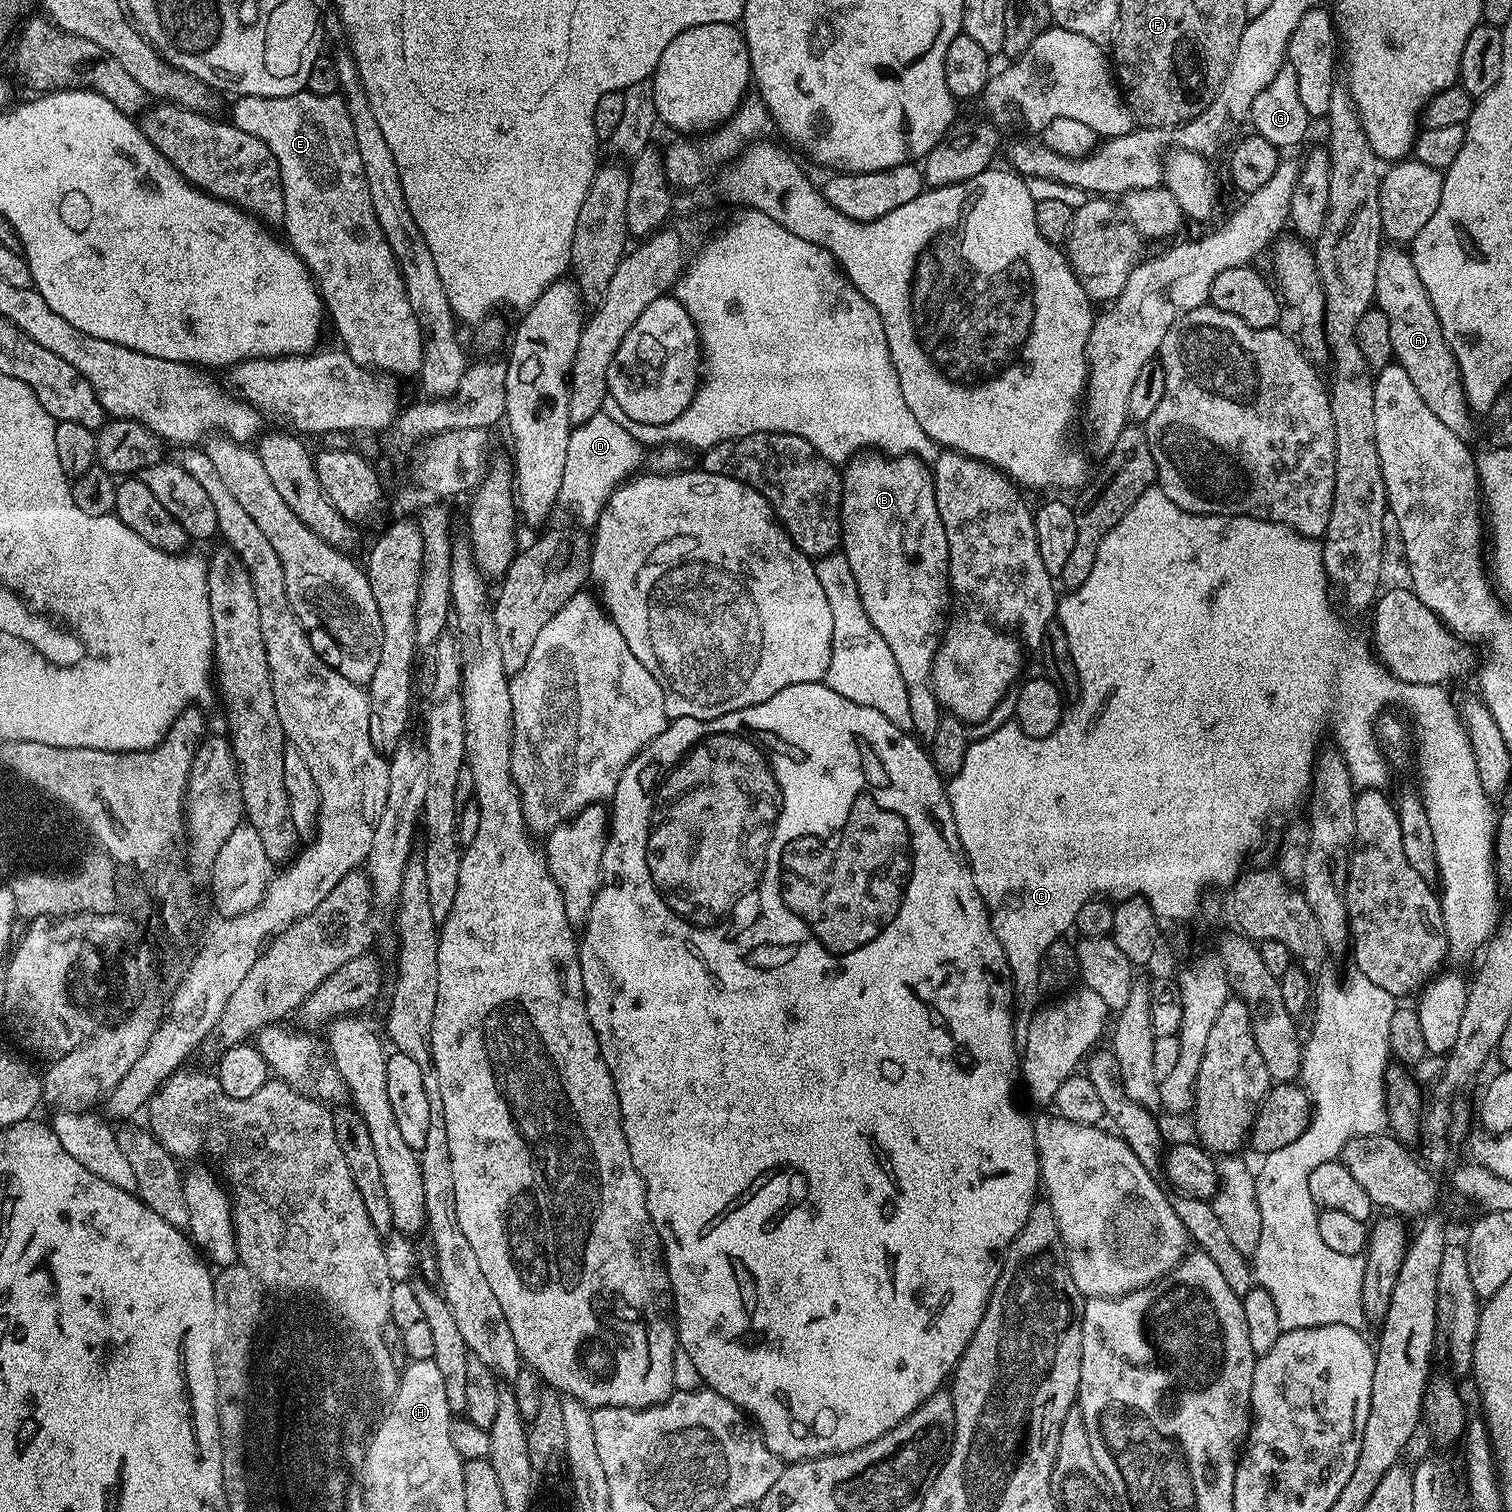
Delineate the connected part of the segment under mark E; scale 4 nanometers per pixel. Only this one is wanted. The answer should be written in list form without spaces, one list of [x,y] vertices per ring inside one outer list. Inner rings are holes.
[[[305,90],[289,96],[241,96],[231,102],[231,124],[266,142],[278,162],[284,191],[283,235],[292,251],[300,255],[300,260],[311,272],[316,288],[324,299],[331,327],[332,324],[336,327],[344,343],[341,344],[343,351],[354,358],[358,367],[380,374],[396,377],[419,373],[426,333],[410,306],[404,279],[378,226],[378,218],[374,218],[370,190],[363,175],[340,177],[340,152],[351,153],[354,148],[352,122],[343,95],[319,96]]]

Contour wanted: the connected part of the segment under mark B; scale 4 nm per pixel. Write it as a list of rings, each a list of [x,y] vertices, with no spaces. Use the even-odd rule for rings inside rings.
[[[860,454],[849,460],[843,469],[842,483],[842,551],[846,562],[850,562],[850,570],[854,570],[854,582],[858,582],[862,610],[866,610],[870,626],[874,626],[874,630],[882,634],[886,646],[890,646],[890,654],[894,654],[894,662],[898,662],[902,682],[906,682],[908,687],[911,731],[921,741],[930,742],[938,730],[942,709],[929,684],[936,651],[940,649],[946,621],[949,619],[948,596],[950,597],[946,530],[942,530],[942,518],[938,518],[938,502],[934,498],[931,467],[919,456],[885,458],[880,454]]]

